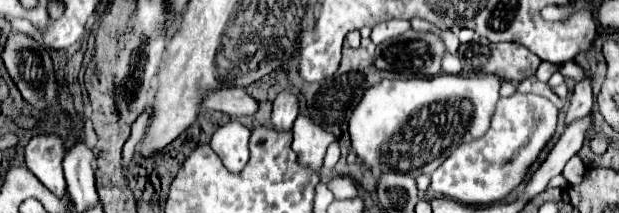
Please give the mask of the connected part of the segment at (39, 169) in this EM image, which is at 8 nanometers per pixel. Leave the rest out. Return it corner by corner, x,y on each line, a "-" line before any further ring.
37,135
25,147
27,167
57,197
67,195
67,181
63,177
63,157
65,149
59,137

